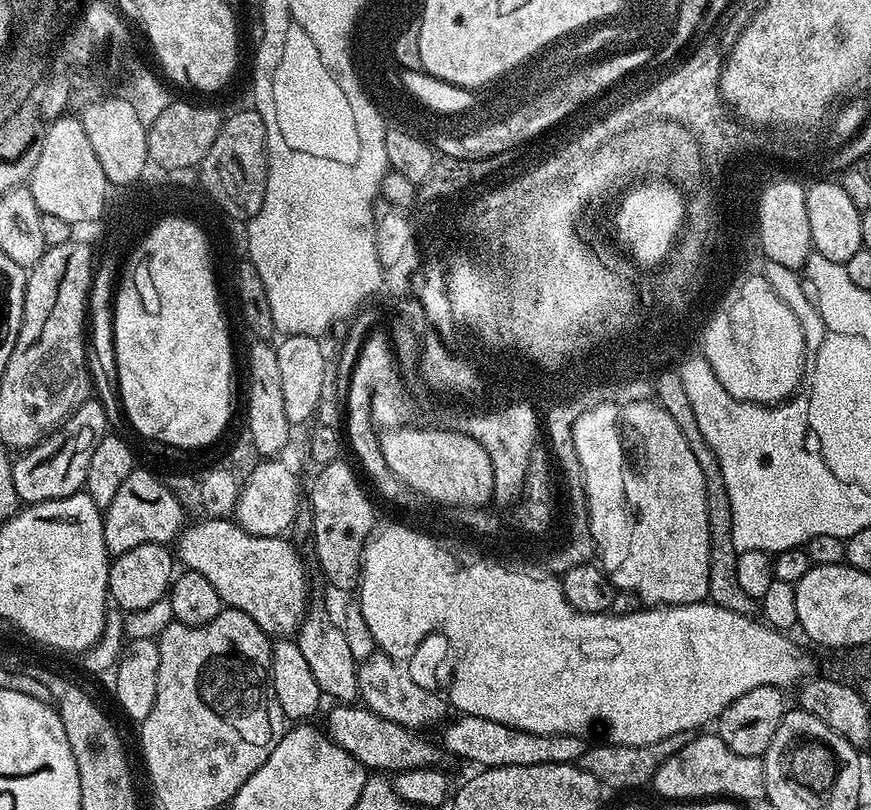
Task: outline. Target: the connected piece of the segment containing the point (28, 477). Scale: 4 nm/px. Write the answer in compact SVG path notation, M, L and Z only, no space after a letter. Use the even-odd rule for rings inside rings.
M90 398L85 404L78 406L78 410L74 410L56 431L45 436L34 447L21 451L12 462L14 490L21 502L25 505L37 504L73 496L75 492L81 491L90 470L90 457L94 455L94 446L102 442L108 431L107 410L96 398Z

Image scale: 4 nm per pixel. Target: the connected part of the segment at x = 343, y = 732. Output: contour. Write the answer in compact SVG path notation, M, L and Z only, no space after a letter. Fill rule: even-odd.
M340 702L335 707L328 716L326 734L363 768L380 774L395 774L411 768L434 768L443 765L443 760L446 760L446 753L439 743L422 740L417 731L404 728L398 722L390 722L390 718L382 718L359 703Z

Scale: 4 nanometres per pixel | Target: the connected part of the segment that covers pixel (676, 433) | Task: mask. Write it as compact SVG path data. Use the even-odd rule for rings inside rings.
M648 400L631 401L628 412L624 412L624 440L628 440L628 456L632 456L632 464L636 464L636 472L640 472L640 480L644 480L644 484L628 484L628 496L632 496L632 500L636 500L636 508L640 508L640 528L636 528L636 540L632 540L632 552L629 552L624 568L611 572L610 579L617 589L634 591L648 606L699 604L708 600L710 578L706 482L677 422L660 404Z

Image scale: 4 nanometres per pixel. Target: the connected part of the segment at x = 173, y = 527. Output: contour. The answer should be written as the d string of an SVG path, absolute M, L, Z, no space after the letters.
M140 466L133 467L126 482L118 486L114 502L110 502L110 506L103 509L102 515L106 546L113 557L142 546L143 543L171 545L180 536L186 524L184 508L167 488L165 481Z

